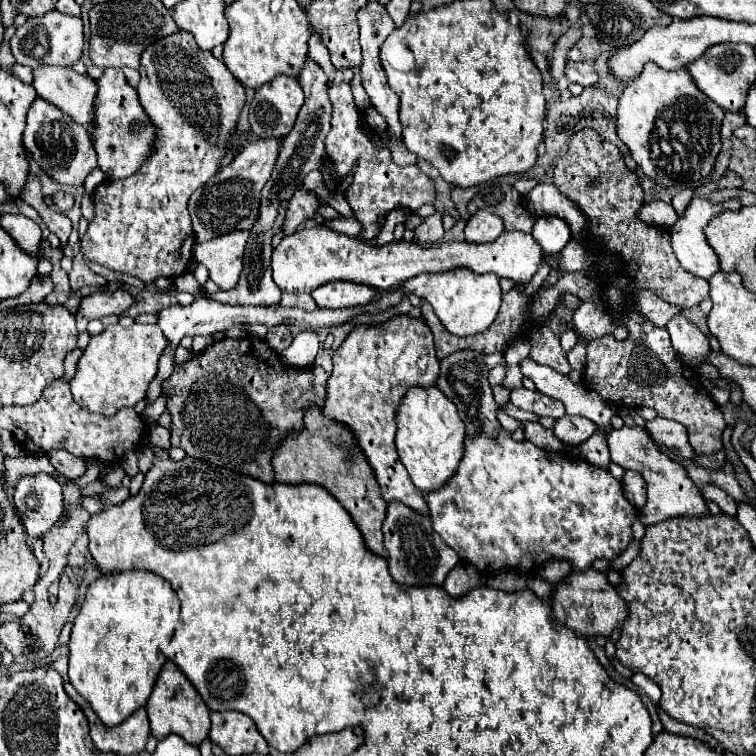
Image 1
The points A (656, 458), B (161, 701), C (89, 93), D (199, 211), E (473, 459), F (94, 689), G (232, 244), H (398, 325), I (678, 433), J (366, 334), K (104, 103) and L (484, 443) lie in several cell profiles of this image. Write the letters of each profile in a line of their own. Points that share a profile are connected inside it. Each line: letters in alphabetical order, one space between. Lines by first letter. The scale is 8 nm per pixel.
A
B
C
D
E L
F
G
H J
I
K

